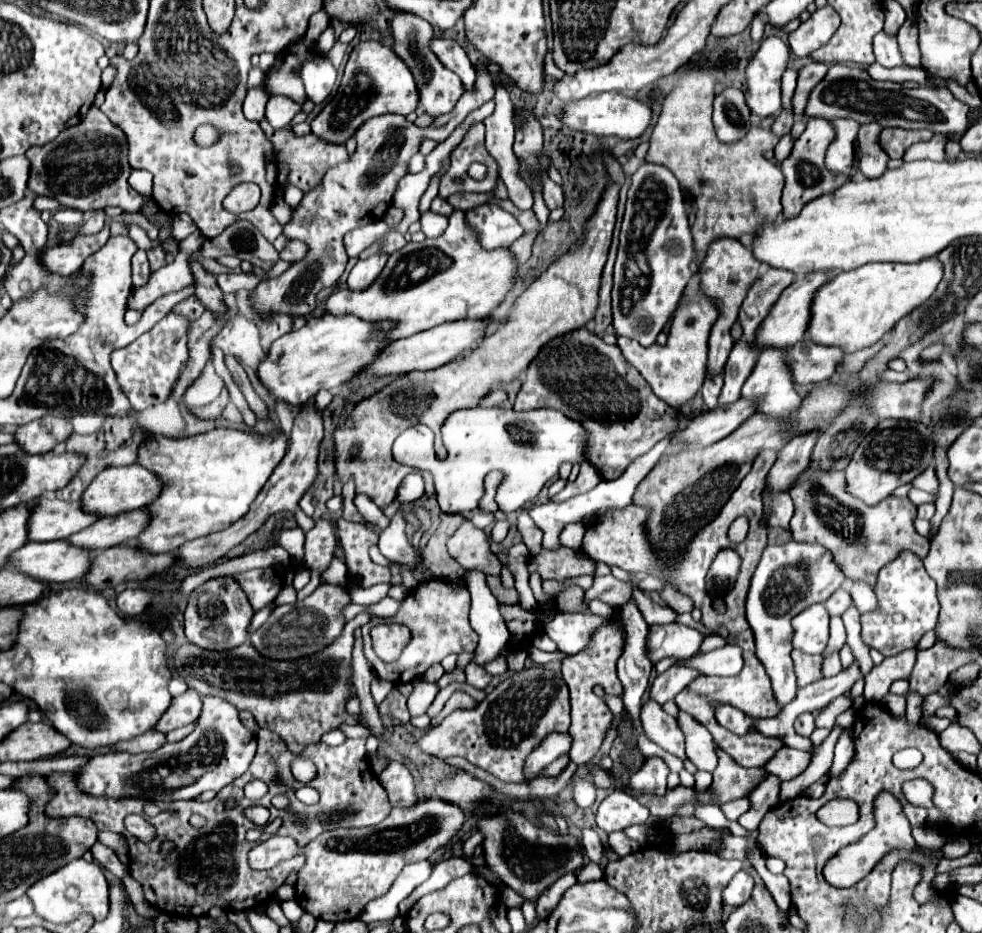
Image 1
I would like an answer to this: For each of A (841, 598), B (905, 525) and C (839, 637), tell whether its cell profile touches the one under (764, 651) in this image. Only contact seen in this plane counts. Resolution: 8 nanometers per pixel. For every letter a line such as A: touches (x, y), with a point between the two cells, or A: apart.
A: touches (833, 593)
B: touches (829, 549)
C: apart

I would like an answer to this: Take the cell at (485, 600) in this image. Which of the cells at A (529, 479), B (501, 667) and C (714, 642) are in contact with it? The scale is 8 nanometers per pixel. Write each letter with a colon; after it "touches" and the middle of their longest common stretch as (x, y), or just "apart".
A: apart
B: touches (490, 660)
C: apart

